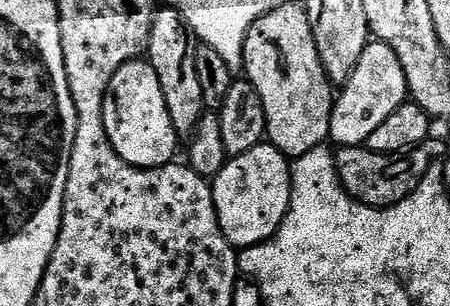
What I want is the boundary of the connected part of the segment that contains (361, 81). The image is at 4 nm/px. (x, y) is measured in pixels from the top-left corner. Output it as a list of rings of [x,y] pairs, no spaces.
[[[375,40],[360,54],[332,115],[328,118],[328,130],[336,144],[367,143],[370,132],[378,124],[385,122],[387,117],[394,116],[397,108],[409,101],[408,74],[406,66],[400,63],[401,55],[384,42]]]

